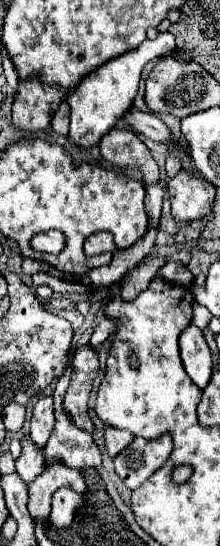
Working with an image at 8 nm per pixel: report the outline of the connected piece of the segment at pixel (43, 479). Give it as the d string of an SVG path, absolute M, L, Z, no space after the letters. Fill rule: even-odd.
M53 459L49 465L45 465L43 473L29 485L29 505L27 507L35 521L49 519L51 497L63 485L69 485L77 493L87 491L81 469L71 469L65 463L61 463L59 459Z

